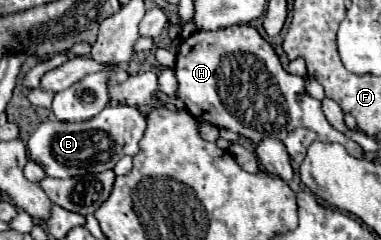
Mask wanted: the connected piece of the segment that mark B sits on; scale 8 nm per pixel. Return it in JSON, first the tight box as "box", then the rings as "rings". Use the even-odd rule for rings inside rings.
{"box":[28,104,146,178],"rings":[[[112,104],[106,106],[98,116],[88,122],[60,122],[46,120],[28,140],[30,160],[38,162],[48,176],[72,178],[80,174],[98,174],[112,170],[114,164],[124,156],[138,154],[138,142],[146,130],[146,116],[134,106]]]}

